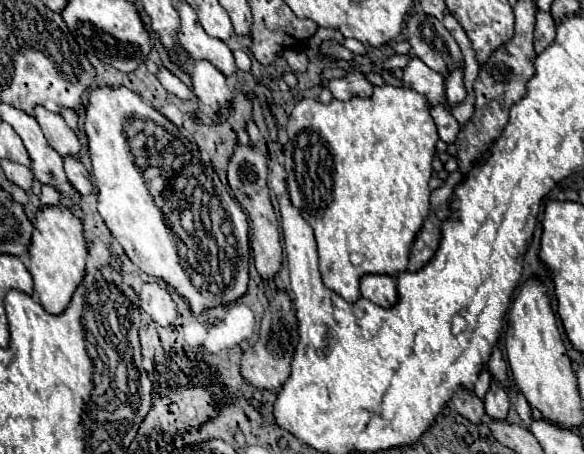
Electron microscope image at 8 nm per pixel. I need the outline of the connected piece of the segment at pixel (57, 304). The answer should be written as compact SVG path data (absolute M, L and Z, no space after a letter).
M47 206L37 214L31 248L29 248L29 274L35 284L35 294L49 314L63 314L69 306L73 290L83 282L85 260L87 260L87 240L83 234L81 220L73 216L65 206Z

